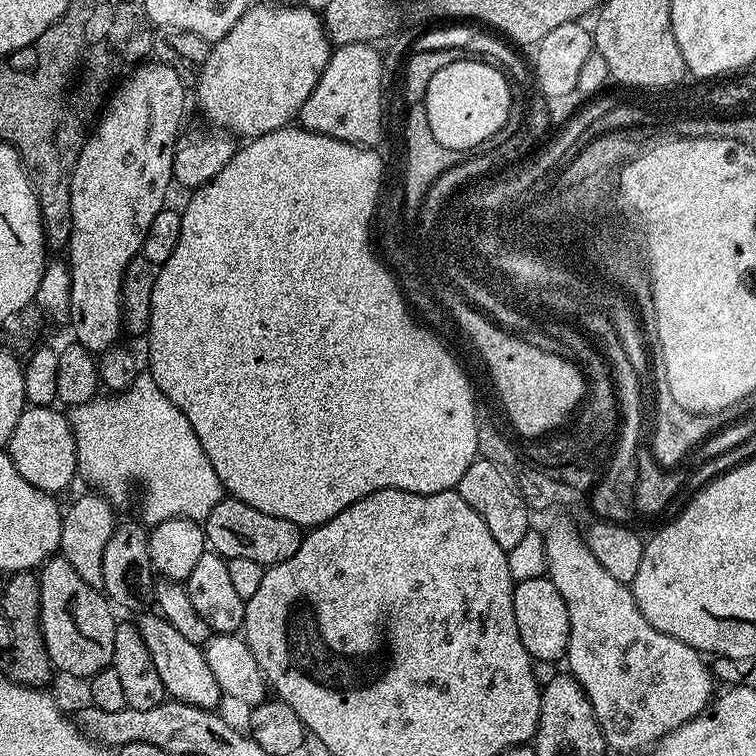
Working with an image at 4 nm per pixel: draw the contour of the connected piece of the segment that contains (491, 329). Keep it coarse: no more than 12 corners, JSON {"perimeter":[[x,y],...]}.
{"perimeter":[[469,306],[455,323],[526,438],[564,423],[585,373]]}

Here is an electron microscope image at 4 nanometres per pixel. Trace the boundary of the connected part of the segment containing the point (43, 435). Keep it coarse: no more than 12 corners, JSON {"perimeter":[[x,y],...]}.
{"perimeter":[[25,407],[6,451],[43,492],[77,479],[72,421]]}

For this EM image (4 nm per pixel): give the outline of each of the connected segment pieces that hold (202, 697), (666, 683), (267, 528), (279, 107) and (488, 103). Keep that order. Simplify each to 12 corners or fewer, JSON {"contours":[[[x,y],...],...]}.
{"contours":[[[159,614],[135,626],[165,693],[215,709],[205,649]],[[572,524],[544,532],[567,671],[605,745],[647,753],[711,705]],[[225,498],[202,527],[225,560],[294,558],[299,524]],[[259,4],[194,81],[217,129],[289,127],[330,55],[310,9]],[[465,58],[434,74],[434,138],[468,154],[502,130],[509,77]]]}

